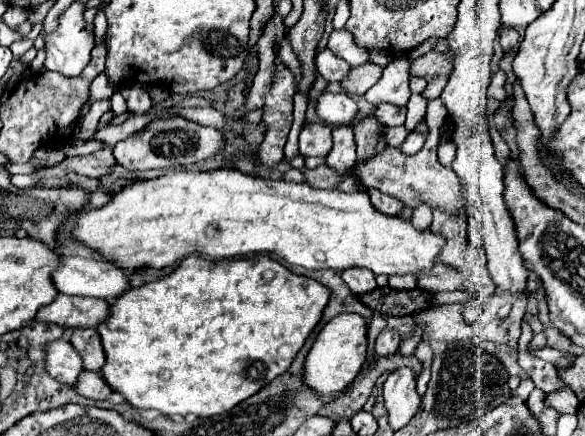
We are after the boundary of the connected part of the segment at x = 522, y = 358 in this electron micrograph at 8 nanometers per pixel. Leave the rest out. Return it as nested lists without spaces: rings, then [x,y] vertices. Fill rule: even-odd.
[[[523,320],[521,323],[522,333],[519,338],[519,352],[517,352],[517,362],[519,366],[527,372],[527,376],[535,382],[537,388],[545,390],[545,392],[553,392],[553,390],[559,390],[563,388],[565,384],[559,380],[557,376],[557,370],[553,364],[533,356],[527,346],[533,338],[533,331],[529,324]]]

